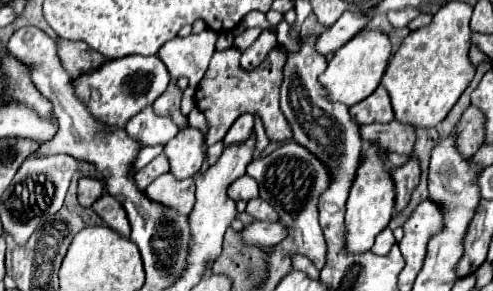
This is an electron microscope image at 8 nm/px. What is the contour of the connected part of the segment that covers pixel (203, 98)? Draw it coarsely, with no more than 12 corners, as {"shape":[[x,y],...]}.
{"shape":[[237,48],[215,52],[195,90],[207,144],[245,112],[269,140],[291,138],[279,110],[285,54],[255,70]]}

